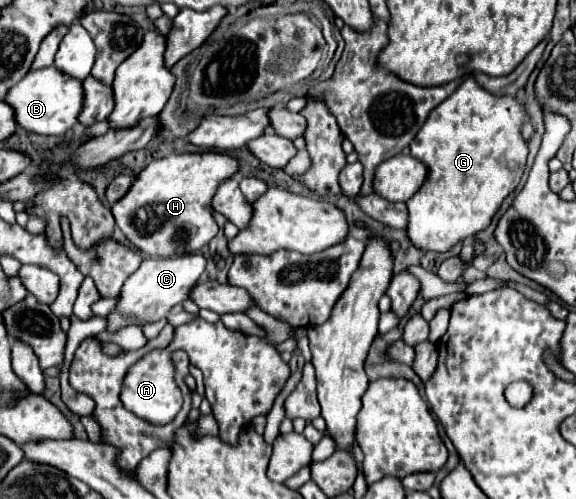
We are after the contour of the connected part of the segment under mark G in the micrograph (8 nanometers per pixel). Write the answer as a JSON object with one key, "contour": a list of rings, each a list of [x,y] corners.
{"contour":[[[473,74],[443,104],[431,110],[421,132],[411,142],[411,154],[429,168],[423,188],[407,200],[407,234],[417,248],[447,252],[457,242],[489,226],[501,202],[523,176],[529,154],[521,136],[525,122],[529,122],[529,114],[523,102],[515,96],[489,94]]]}

